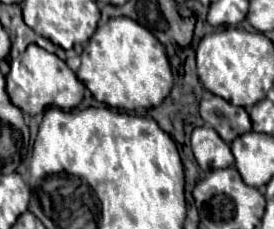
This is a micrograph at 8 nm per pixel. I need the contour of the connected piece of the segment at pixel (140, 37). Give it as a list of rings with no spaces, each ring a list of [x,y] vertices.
[[[128,17],[110,19],[104,27],[98,27],[80,57],[82,57],[82,65],[76,73],[78,79],[86,85],[86,89],[94,95],[96,101],[106,103],[112,109],[124,109],[124,111],[134,111],[138,107],[152,109],[158,107],[172,89],[172,71],[162,43],[148,29],[144,29],[142,25],[138,25]]]

